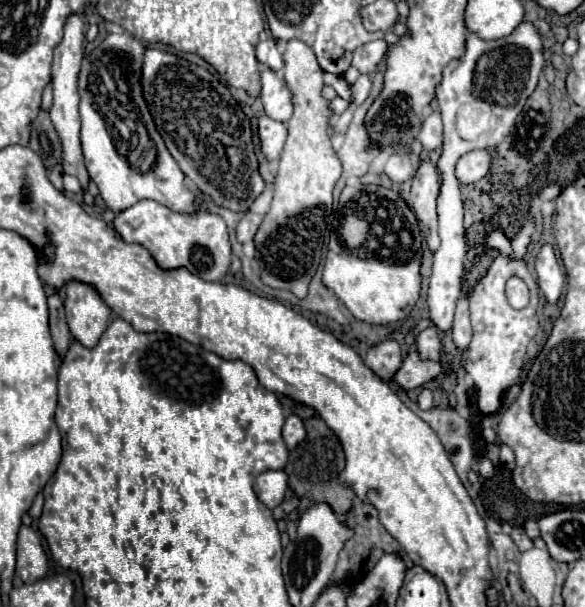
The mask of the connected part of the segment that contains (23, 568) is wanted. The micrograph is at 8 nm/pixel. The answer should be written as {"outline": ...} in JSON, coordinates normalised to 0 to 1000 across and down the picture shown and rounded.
{"outline":[[[39,865],[29,888],[29,947],[39,954],[39,960],[53,960],[74,954],[80,937],[80,914],[74,908],[67,878]]]}

